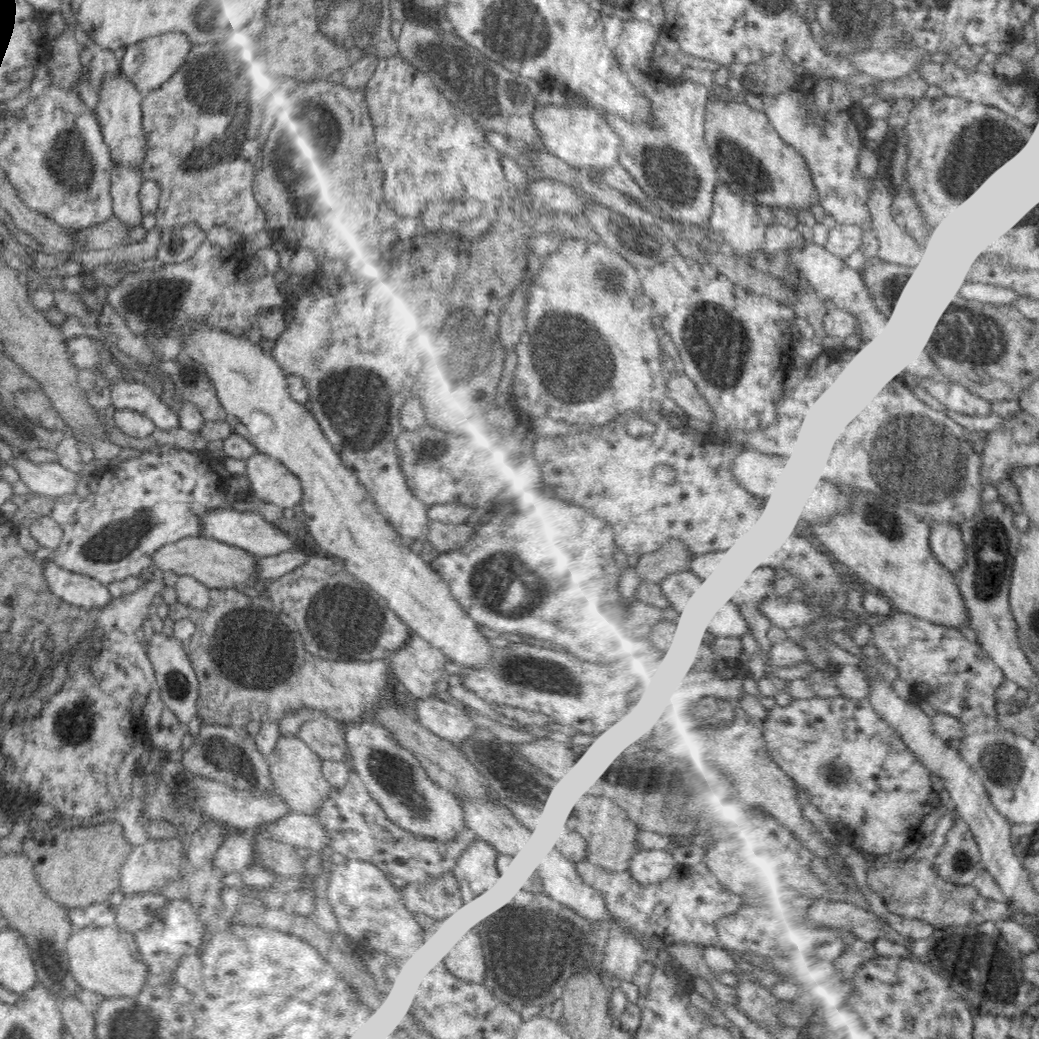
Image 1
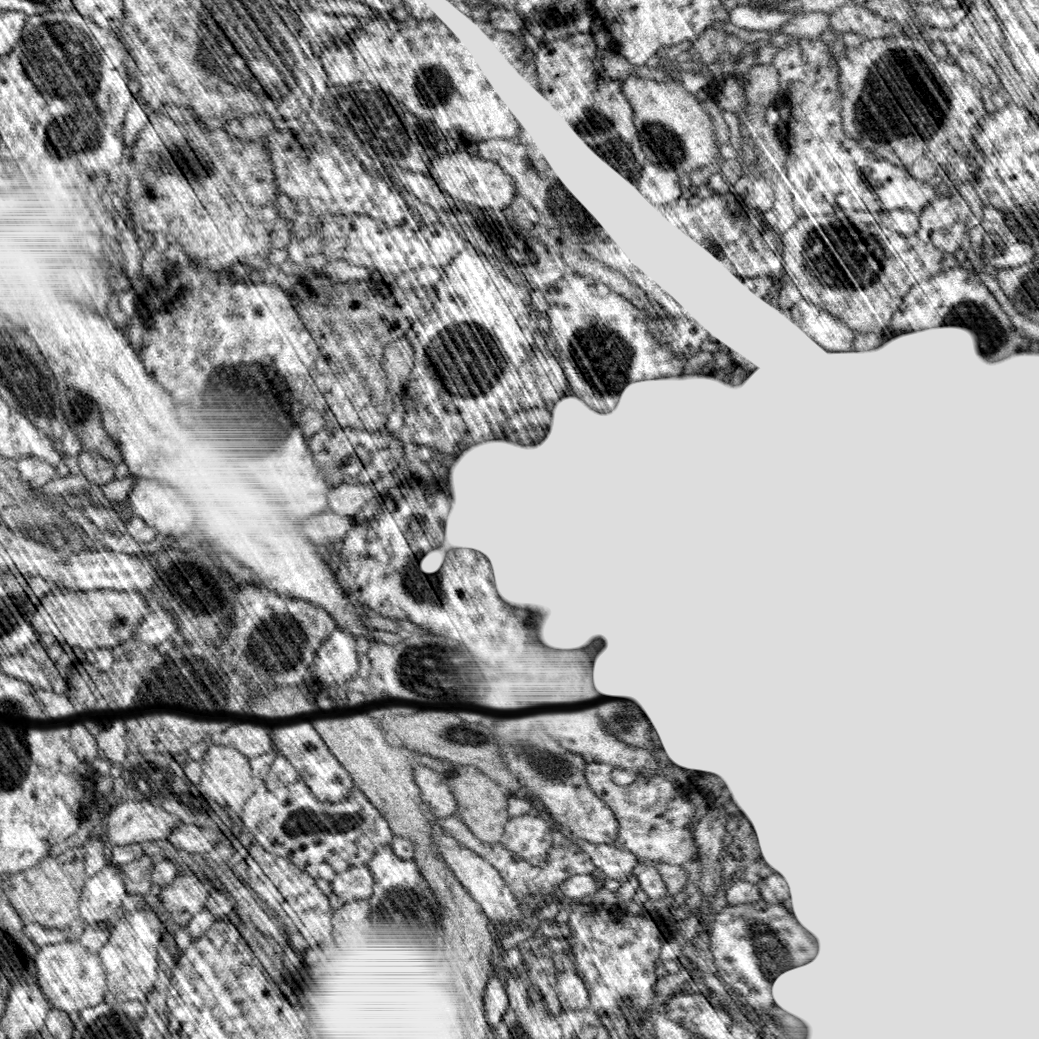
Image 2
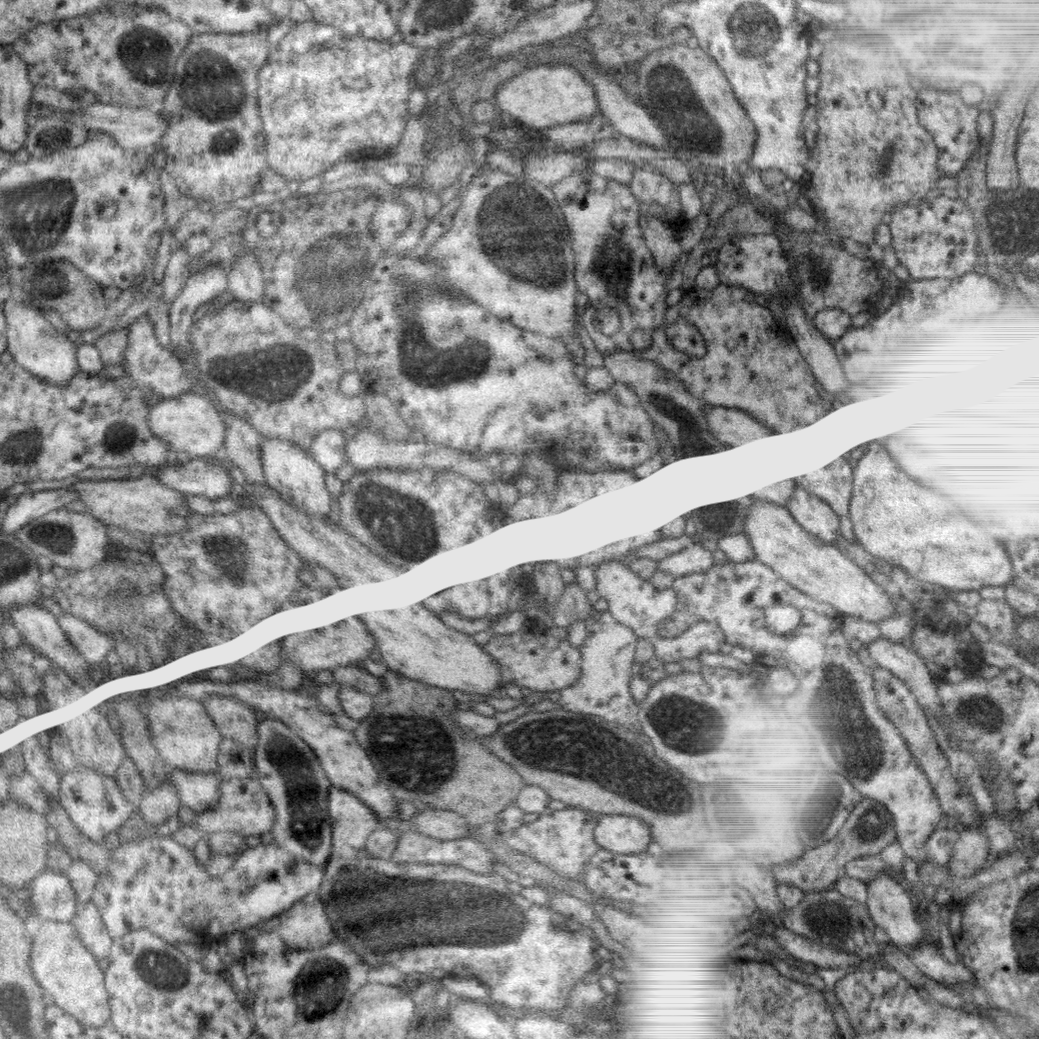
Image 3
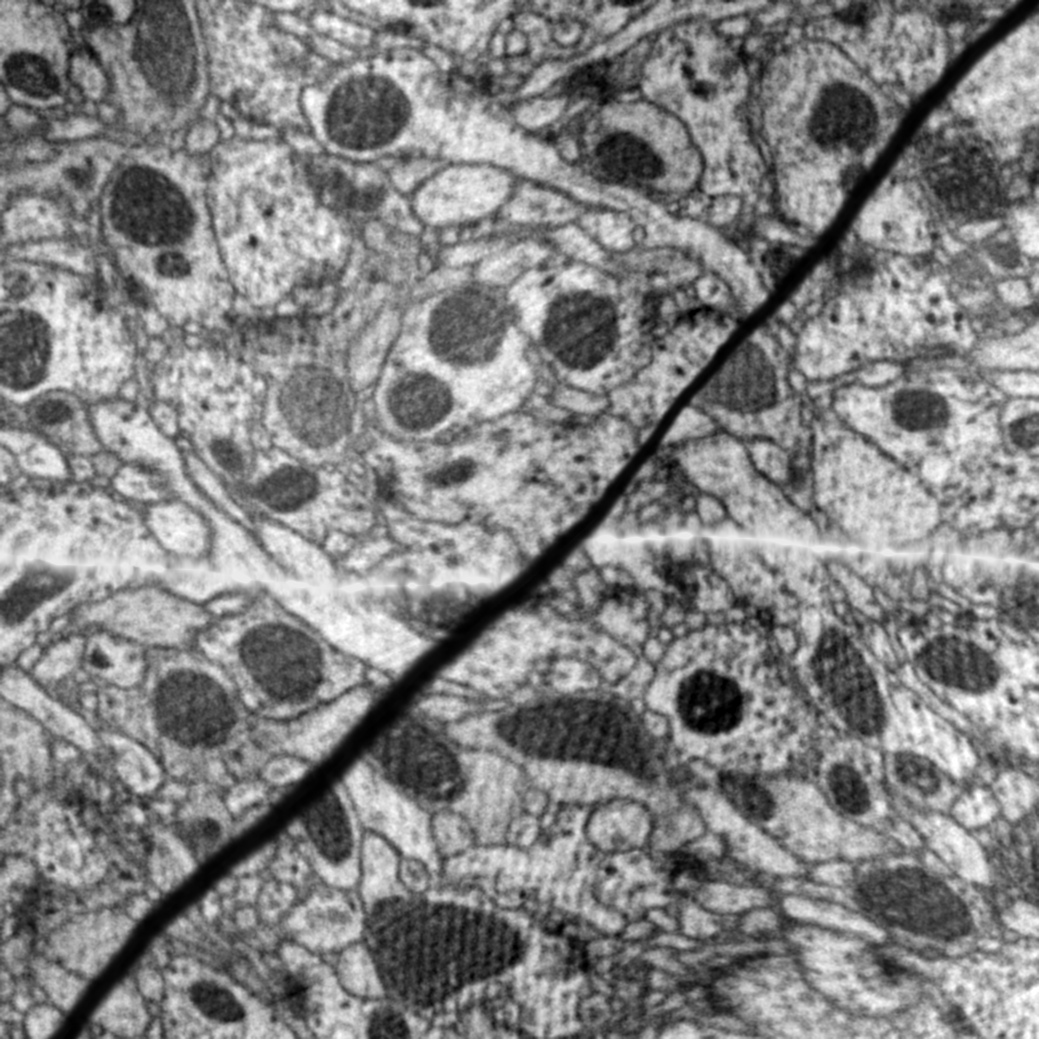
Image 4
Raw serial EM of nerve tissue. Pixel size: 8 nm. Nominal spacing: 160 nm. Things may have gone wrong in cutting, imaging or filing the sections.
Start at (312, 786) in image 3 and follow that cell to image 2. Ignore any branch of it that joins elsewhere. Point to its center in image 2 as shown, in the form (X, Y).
(301, 743)

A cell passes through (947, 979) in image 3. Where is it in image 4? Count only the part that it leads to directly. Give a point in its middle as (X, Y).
(1027, 919)

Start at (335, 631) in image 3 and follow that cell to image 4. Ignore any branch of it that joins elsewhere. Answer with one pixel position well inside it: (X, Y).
(193, 720)

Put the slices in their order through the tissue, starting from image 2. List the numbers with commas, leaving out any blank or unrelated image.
2, 1, 4, 3

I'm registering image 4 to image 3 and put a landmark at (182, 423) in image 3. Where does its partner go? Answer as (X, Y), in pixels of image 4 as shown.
(201, 532)

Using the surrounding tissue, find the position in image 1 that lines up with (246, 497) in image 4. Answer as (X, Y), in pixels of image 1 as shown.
(372, 461)

